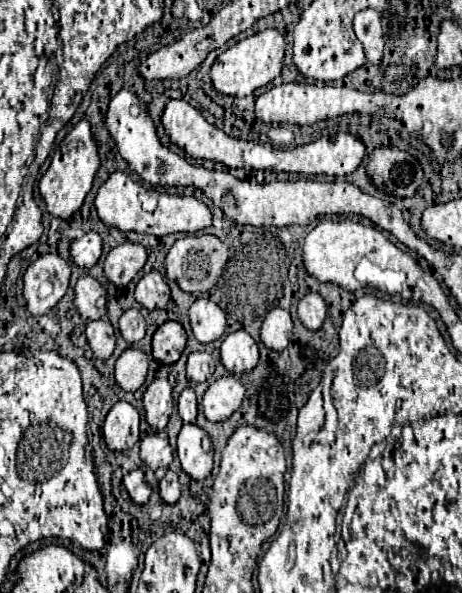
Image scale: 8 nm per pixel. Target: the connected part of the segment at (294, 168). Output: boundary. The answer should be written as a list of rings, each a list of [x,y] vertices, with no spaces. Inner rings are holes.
[[[339,132],[335,136],[323,136],[311,144],[297,146],[293,150],[281,150],[277,152],[279,162],[275,170],[285,172],[297,172],[297,174],[327,174],[327,176],[347,176],[357,170],[361,160],[365,158],[365,144],[357,134],[351,132]]]

